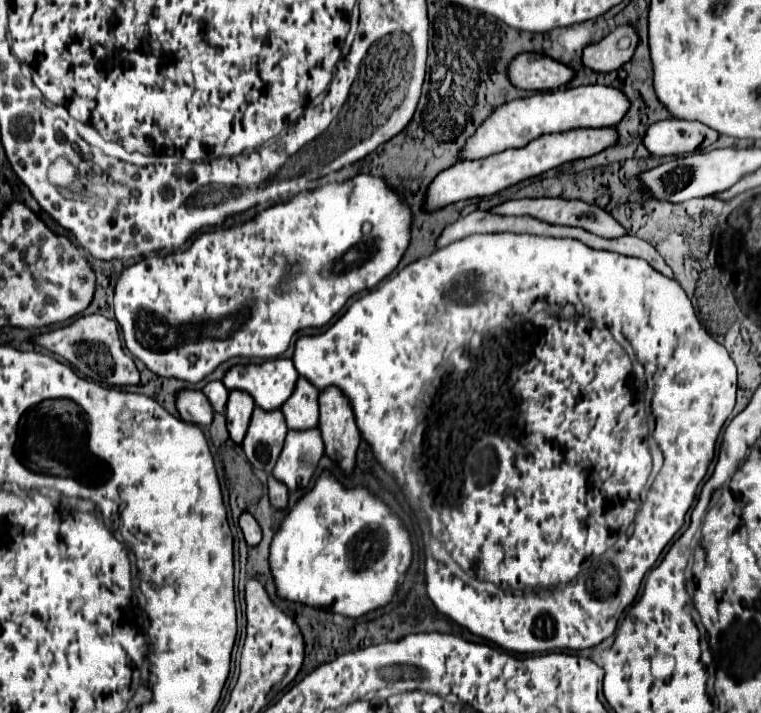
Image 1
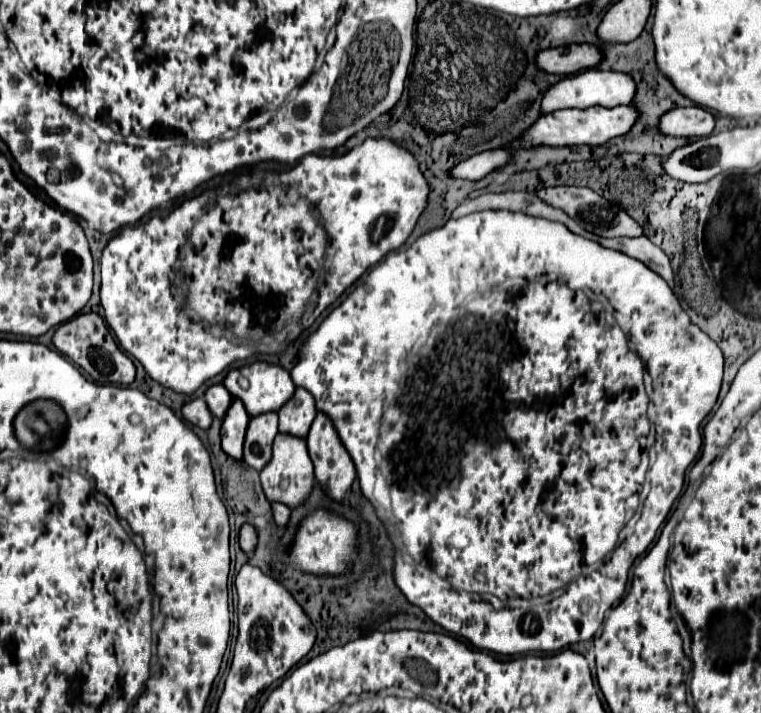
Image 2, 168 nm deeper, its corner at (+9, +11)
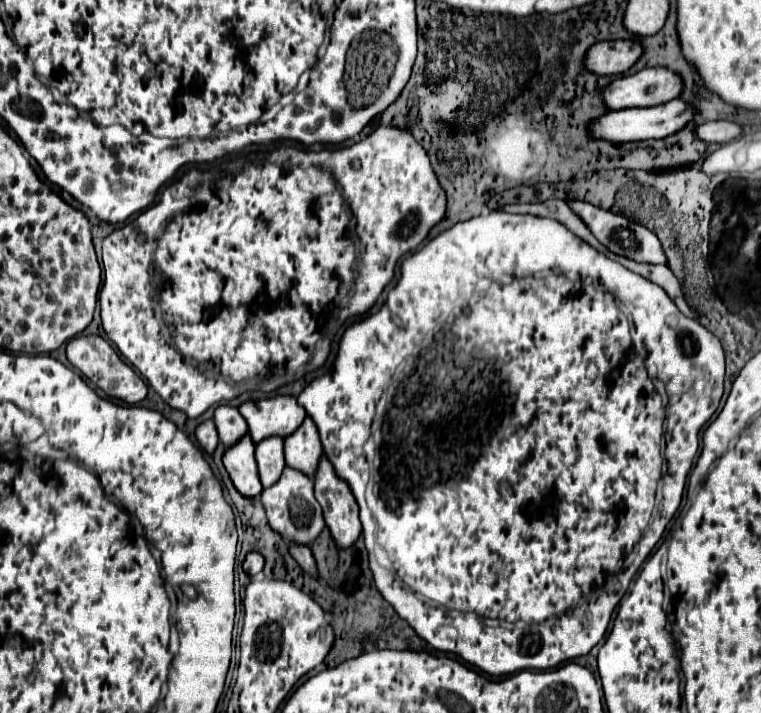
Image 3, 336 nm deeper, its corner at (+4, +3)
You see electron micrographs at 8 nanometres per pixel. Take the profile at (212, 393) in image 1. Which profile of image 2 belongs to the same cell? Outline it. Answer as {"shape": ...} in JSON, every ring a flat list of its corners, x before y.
{"shape":[[211,385,207,391,205,391,205,401,209,405,209,411,215,415,215,417,223,417,227,407,231,405,231,393,221,385]]}

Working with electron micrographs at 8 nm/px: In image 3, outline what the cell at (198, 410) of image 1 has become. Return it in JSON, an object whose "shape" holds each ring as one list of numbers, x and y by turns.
{"shape":[[204,421,198,429,196,429,196,439,200,443,200,447,212,455,216,445,218,445,218,433,216,433,216,427,214,427,214,421]]}

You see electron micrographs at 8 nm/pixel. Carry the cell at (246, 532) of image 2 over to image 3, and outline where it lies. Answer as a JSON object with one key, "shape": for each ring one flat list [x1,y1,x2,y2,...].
{"shape":[[248,553,246,555,246,559,244,559,244,571,250,575,250,577,254,577,254,575,258,575,260,571,262,571,262,567,264,567,264,557,260,555,260,553]]}

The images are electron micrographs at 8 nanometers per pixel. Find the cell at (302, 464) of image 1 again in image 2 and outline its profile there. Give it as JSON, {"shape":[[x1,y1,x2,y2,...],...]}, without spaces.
{"shape":[[279,433,273,443,273,457,261,471,263,491,269,501,281,501,287,507,297,507,313,489,313,463,307,453,307,443,303,437,293,437,289,433]]}

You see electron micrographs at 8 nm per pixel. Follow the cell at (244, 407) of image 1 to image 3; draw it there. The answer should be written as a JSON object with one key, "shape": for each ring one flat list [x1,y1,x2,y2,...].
{"shape":[[250,435,242,437,236,445,232,445,224,455,224,467,242,497,258,497,262,493,262,483,258,479,256,459,254,459,254,443]]}

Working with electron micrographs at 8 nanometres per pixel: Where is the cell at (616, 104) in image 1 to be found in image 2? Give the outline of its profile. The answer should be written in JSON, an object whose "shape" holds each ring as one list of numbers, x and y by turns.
{"shape":[[587,69,581,71,577,75,565,77,559,83,551,85,545,91,545,97,541,99,541,113,553,113,557,109,567,109,567,107,579,107,579,109,587,109,587,107,617,107,617,105,629,105,631,99,635,95,635,81,625,75,625,73,615,73,615,71,601,71,601,69]]}

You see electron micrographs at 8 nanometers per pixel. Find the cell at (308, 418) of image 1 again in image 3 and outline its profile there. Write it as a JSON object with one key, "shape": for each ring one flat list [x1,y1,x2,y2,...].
{"shape":[[306,417,302,427,284,439,286,465,302,471,310,479,314,479,318,461,322,457,322,445,318,437,318,429,312,425,312,419]]}

